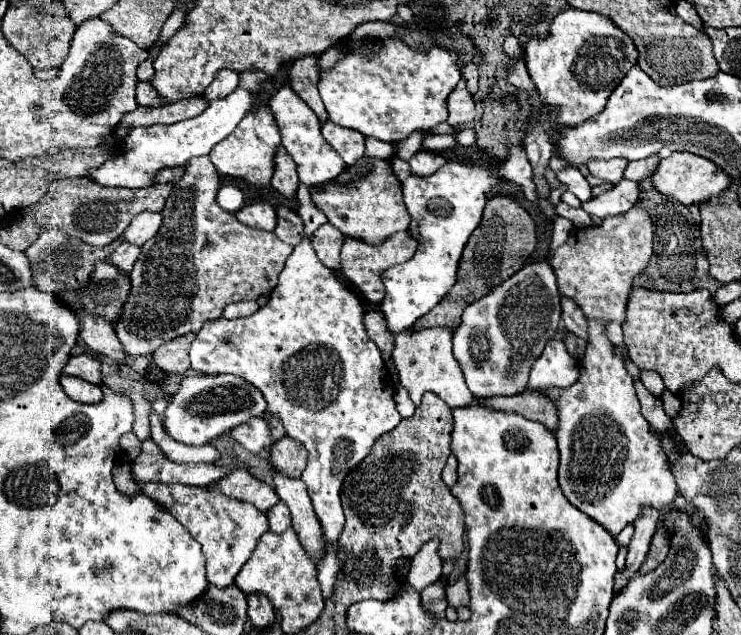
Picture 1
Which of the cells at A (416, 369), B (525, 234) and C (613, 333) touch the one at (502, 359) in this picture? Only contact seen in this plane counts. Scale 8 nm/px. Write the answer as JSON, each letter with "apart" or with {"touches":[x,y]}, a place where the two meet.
{"A":{"touches":[461,367]},"B":{"touches":[486,293]},"C":"apart"}

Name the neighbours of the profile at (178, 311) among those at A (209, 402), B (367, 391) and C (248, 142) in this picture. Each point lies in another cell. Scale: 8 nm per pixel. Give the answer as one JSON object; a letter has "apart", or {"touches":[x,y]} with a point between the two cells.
{"A":"apart","B":{"touches":[281,270]},"C":{"touches":[214,166]}}

